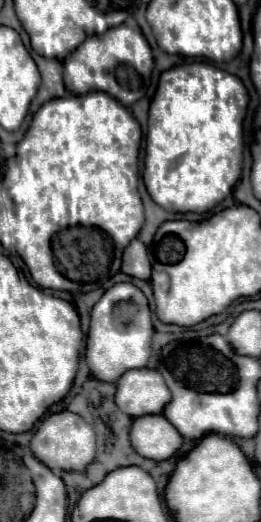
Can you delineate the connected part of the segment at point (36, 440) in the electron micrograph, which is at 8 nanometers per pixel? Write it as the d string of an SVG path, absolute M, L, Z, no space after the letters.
M64 410L58 414L50 414L42 420L30 442L30 448L34 456L52 470L84 470L94 460L96 436L94 428L86 424L78 414Z

